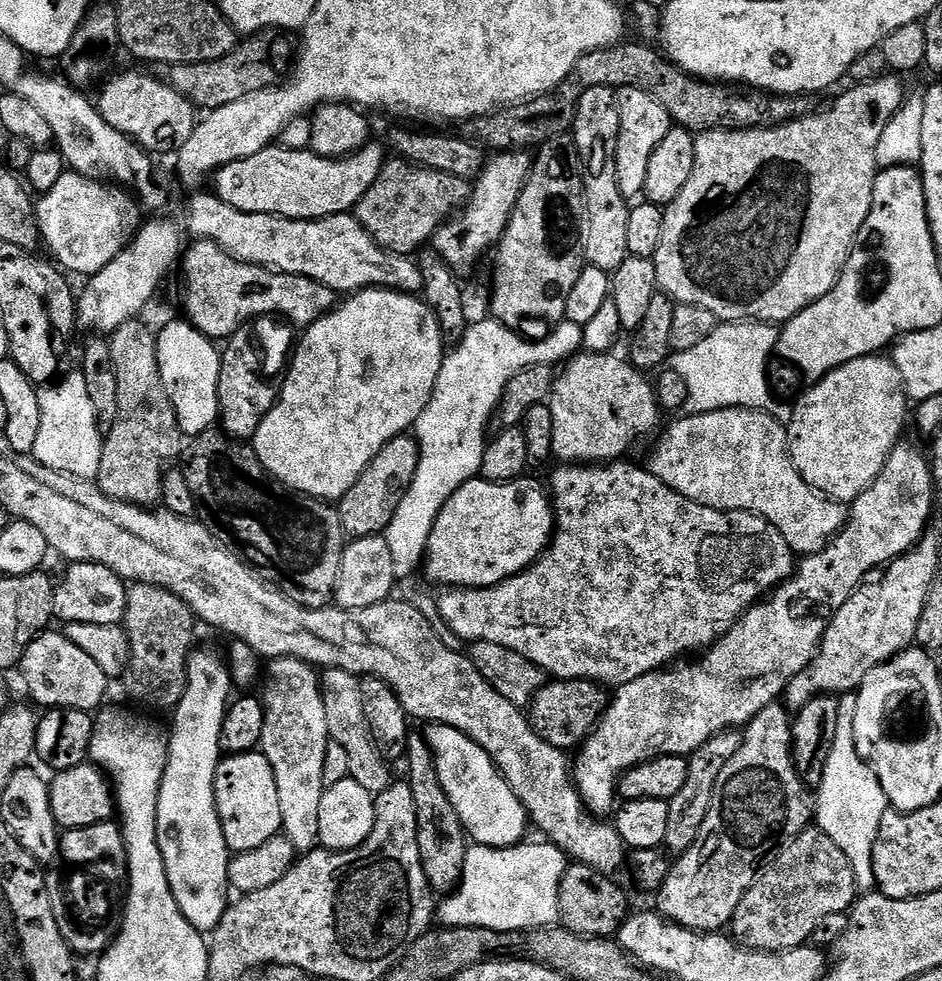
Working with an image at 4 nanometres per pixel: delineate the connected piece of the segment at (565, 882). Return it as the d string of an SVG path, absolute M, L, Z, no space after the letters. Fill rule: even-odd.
M569 863L558 890L559 927L586 938L602 940L615 937L630 915L628 896L616 882L613 877L605 876L589 864Z

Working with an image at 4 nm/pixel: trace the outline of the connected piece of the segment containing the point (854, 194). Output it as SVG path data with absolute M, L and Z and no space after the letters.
M885 74L882 78L865 84L852 84L849 92L842 93L825 112L813 110L802 119L791 120L789 124L777 128L737 128L735 132L721 130L699 133L694 146L694 170L690 170L690 179L686 181L686 186L682 186L678 198L674 198L674 202L664 208L662 238L658 241L654 257L657 289L676 304L702 306L702 310L710 310L710 314L714 314L720 322L763 322L773 326L793 320L799 312L806 310L806 306L830 294L846 266L848 256L852 253L856 235L860 233L870 214L872 187L878 171L878 142L906 99L904 84L900 80L903 79L899 75Z

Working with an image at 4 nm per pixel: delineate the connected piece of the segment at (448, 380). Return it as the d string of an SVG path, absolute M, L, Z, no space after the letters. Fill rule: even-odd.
M487 318L488 320L480 320L477 322L469 323L468 327L464 329L464 335L459 337L455 341L456 349L449 351L445 355L444 359L440 361L440 369L438 370L438 378L434 382L434 394L430 394L430 402L426 402L426 410L422 410L422 414L418 418L414 429L414 439L416 444L420 448L420 461L418 462L418 468L414 474L414 480L410 482L408 487L408 493L402 498L402 502L398 502L398 510L394 510L394 518L390 518L390 526L382 533L386 546L390 546L390 558L394 562L394 574L398 578L404 578L404 576L412 576L421 567L424 552L428 548L428 542L430 540L430 530L434 526L434 522L438 518L438 514L442 510L442 506L446 506L446 502L450 502L450 498L453 494L462 487L466 482L477 479L480 476L480 467L482 466L482 458L484 457L484 445L486 443L486 437L489 435L488 423L493 423L496 415L496 407L500 404L502 394L506 390L506 386L510 382L510 378L514 378L514 374L519 372L525 372L530 366L538 366L539 364L551 364L553 366L560 366L565 363L569 358L577 355L581 351L582 341L584 339L584 329L579 324L570 322L563 319L555 328L552 329L548 335L544 336L540 340L530 340L520 335L518 332L511 332L506 325L500 323L495 318Z

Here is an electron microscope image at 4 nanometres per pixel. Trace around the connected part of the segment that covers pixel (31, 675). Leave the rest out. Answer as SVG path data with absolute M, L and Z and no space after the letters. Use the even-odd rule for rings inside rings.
M45 630L26 646L26 654L18 665L18 673L24 679L33 705L41 704L41 709L73 708L92 714L105 703L110 678L90 654L85 654L79 646L74 646L63 631Z

